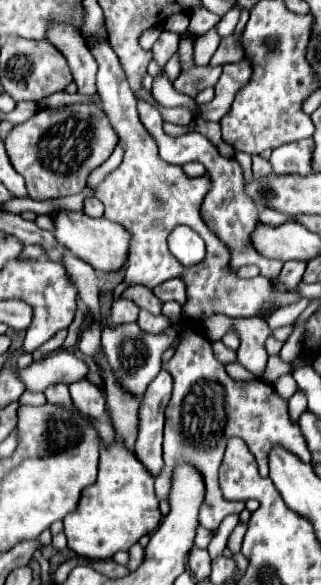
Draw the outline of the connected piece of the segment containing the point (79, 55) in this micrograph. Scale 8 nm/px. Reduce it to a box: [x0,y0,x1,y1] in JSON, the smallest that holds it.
[47,25,97,97]

